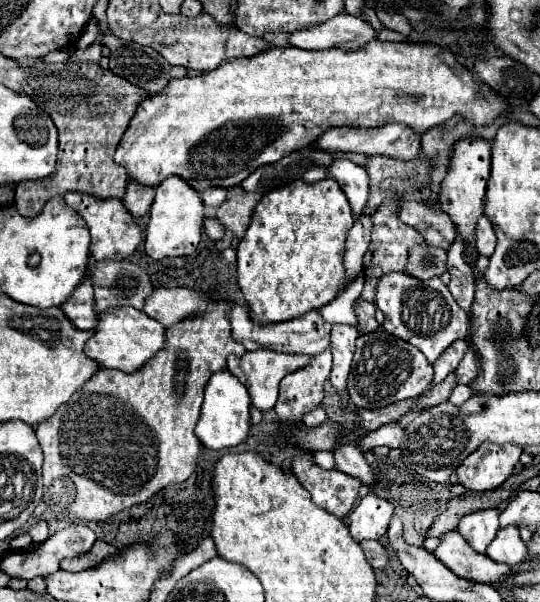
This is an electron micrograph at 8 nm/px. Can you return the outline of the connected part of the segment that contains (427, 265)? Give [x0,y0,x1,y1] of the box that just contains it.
[405,248,447,280]

